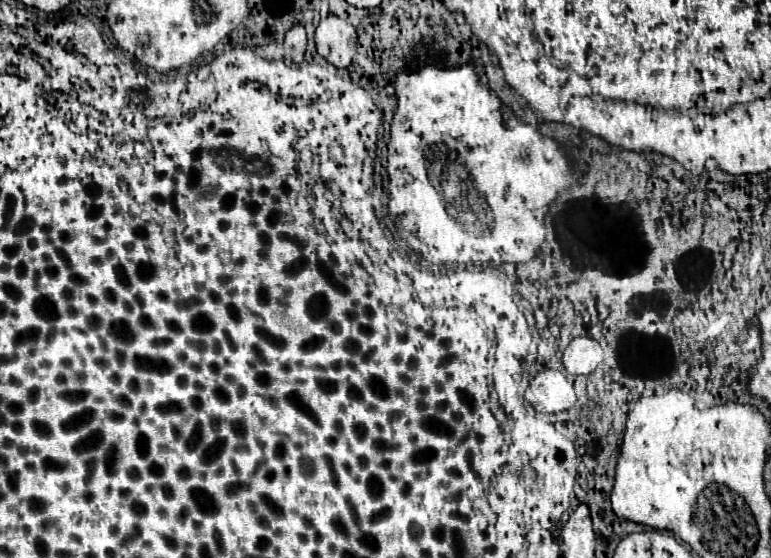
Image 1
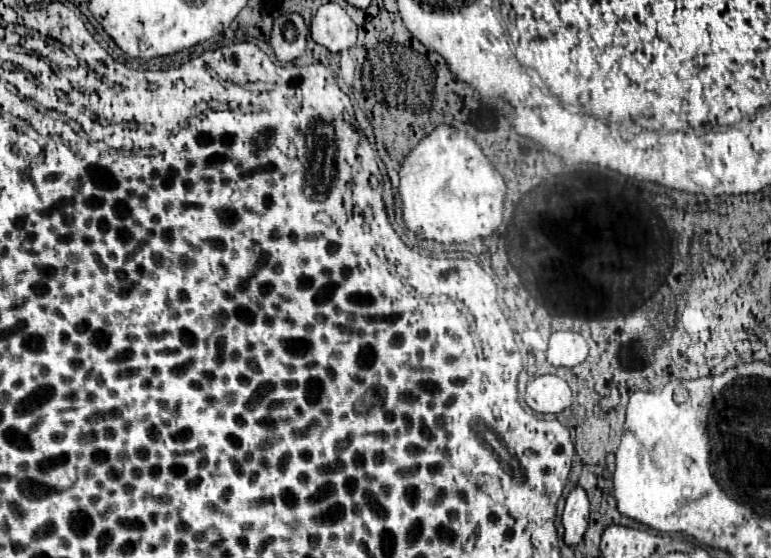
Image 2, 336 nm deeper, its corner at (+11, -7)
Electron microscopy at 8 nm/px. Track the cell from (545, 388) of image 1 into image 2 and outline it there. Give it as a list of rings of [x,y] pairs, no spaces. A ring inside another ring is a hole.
[[[541,375],[527,385],[525,403],[543,415],[557,415],[571,405],[571,389],[557,375]]]

